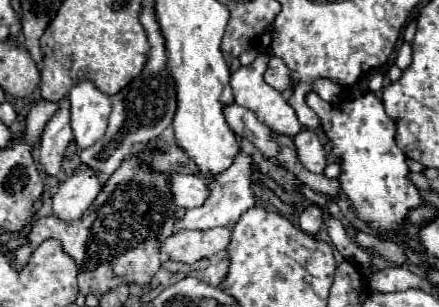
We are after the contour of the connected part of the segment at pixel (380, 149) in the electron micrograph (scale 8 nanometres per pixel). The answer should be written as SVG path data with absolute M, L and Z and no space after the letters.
M317 93L307 95L309 107L319 115L327 137L333 143L333 153L341 157L343 173L339 183L357 211L357 217L381 231L399 231L405 223L405 211L417 207L421 197L411 181L407 181L405 155L395 145L395 123L383 109L375 93L367 93L355 101L345 101L339 107L325 103Z

